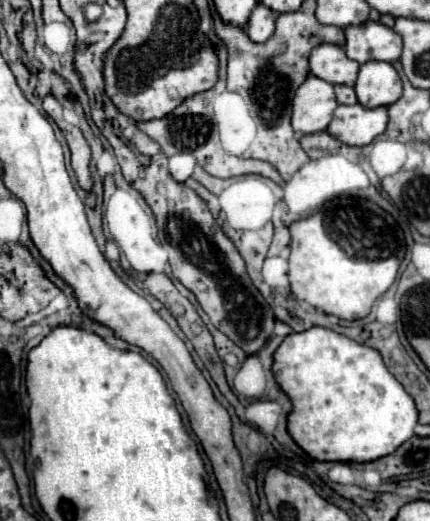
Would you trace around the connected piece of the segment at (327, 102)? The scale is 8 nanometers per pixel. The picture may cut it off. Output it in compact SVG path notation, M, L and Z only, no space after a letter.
M308 75L292 101L292 129L300 135L326 131L336 107L334 87L314 75Z

